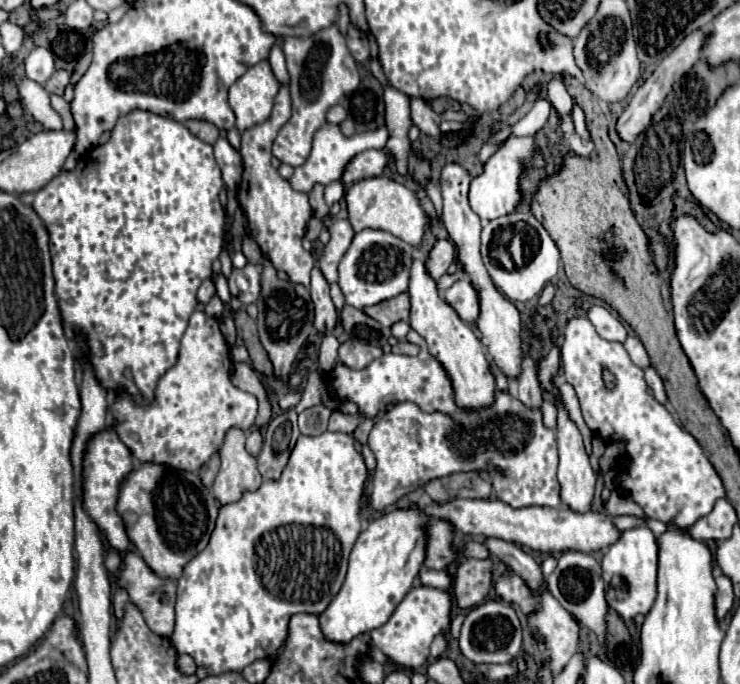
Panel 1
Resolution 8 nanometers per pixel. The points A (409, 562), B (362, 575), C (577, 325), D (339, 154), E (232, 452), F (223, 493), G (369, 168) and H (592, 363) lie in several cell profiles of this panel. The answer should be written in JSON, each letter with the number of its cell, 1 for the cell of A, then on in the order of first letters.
{"A":1,"B":1,"C":2,"D":3,"E":4,"F":4,"G":5,"H":2}

